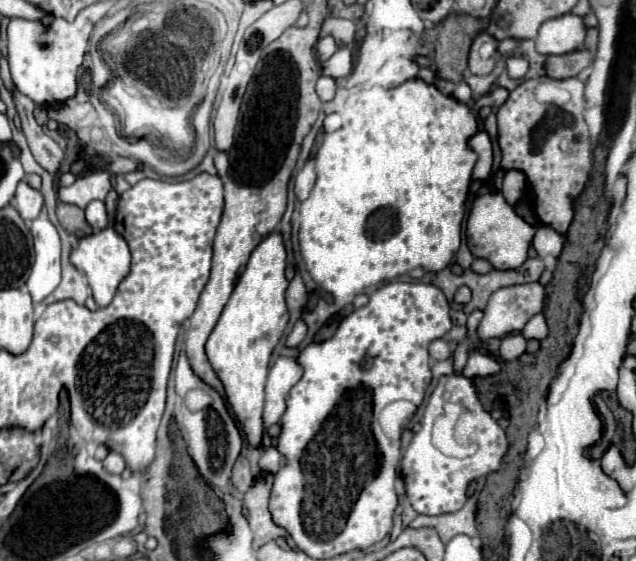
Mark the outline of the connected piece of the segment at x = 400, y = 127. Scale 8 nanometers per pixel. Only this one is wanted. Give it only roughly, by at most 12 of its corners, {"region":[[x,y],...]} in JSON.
{"region":[[362,89],[300,203],[336,303],[460,247],[476,107]]}

